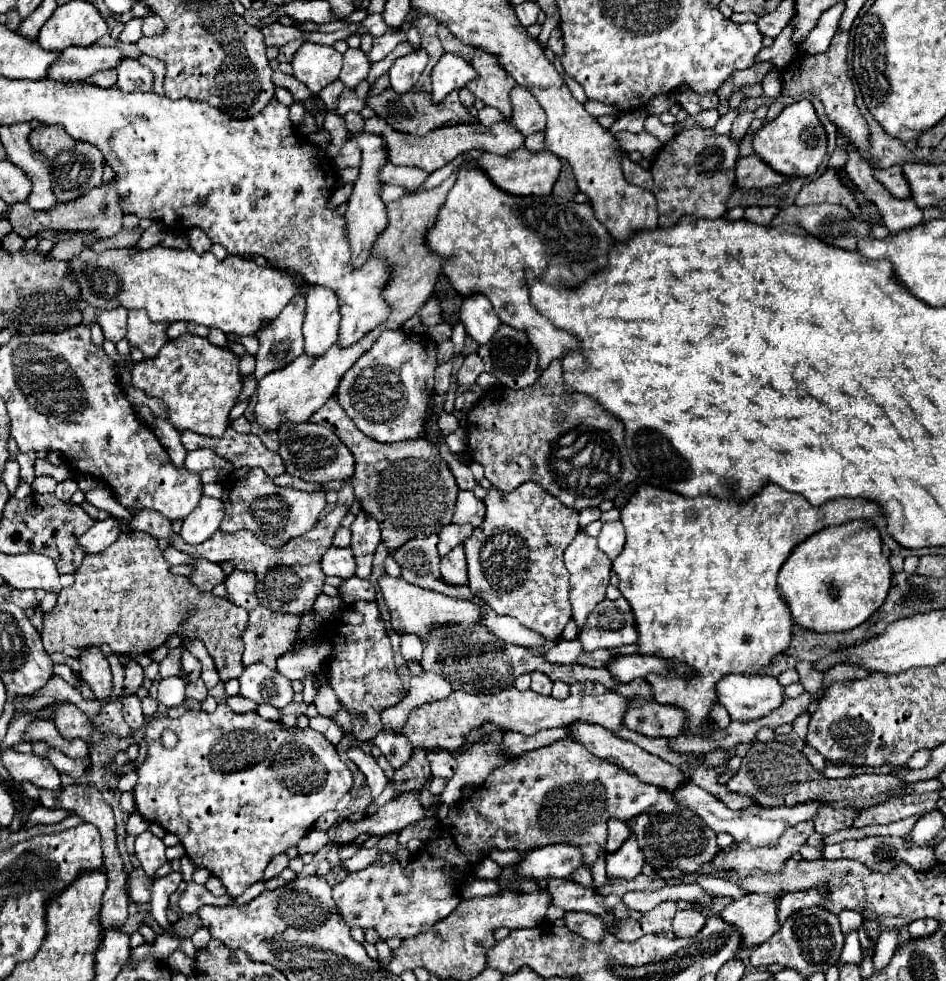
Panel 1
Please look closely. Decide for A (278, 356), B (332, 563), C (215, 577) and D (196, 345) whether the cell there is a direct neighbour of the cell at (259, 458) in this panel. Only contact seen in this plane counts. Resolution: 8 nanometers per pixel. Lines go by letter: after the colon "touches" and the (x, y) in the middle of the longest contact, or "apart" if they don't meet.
A: apart
B: apart
C: apart
D: touches (204, 434)

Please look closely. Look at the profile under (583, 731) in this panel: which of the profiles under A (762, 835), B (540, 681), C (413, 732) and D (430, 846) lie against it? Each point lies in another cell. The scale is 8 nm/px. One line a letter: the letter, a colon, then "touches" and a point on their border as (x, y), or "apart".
A: touches (681, 787)
B: apart
C: touches (593, 724)
D: touches (615, 764)

